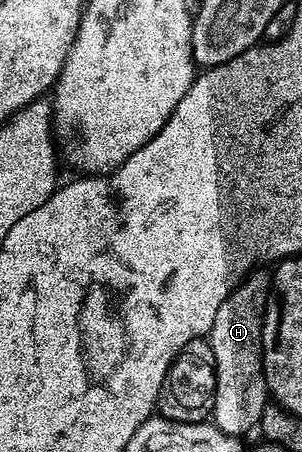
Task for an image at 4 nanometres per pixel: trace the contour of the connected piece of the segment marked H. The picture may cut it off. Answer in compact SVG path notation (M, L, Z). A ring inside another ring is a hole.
M256 268L235 287L235 291L217 308L213 316L213 328L209 341L213 348L215 361L215 408L213 425L226 434L244 436L254 431L259 417L269 404L267 381L263 375L263 314L267 311L267 297L271 295L271 274L266 269Z

